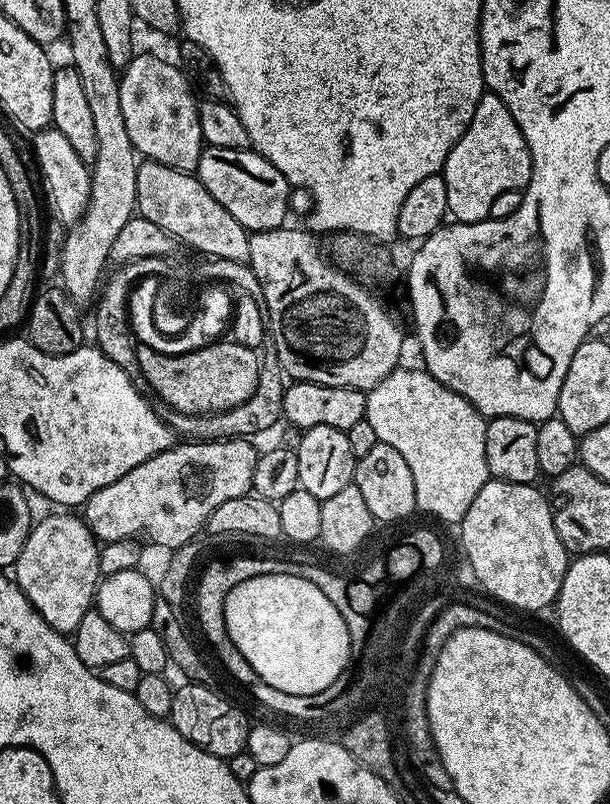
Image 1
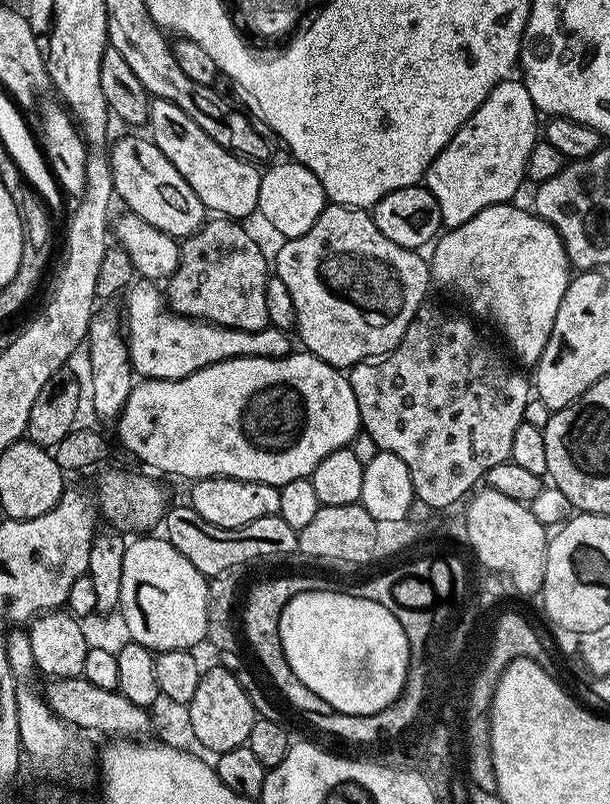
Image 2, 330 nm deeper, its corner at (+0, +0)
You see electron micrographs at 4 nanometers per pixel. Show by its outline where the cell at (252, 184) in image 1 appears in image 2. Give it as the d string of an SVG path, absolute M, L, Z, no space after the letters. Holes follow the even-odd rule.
M153 99L148 109L146 128L147 131L152 131L150 133L152 143L158 146L158 150L162 150L162 154L166 154L166 158L170 158L174 170L178 170L178 174L186 178L190 190L198 194L198 198L204 203L209 213L219 214L221 217L240 222L245 219L243 216L248 216L251 212L255 213L259 209L258 190L260 189L261 169L256 169L259 167L255 163L241 160L233 152L227 152L225 148L218 146L218 142L214 142L214 138L210 138L210 134L206 134L206 130L202 130L202 126L198 126L198 122L190 118L190 114L186 114L186 110L174 106L174 102L169 100Z

